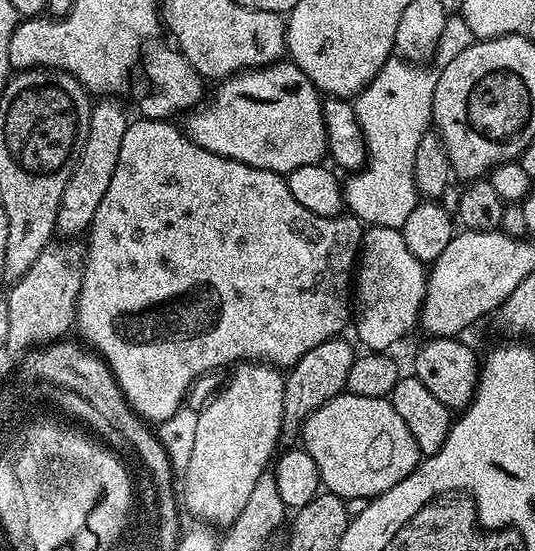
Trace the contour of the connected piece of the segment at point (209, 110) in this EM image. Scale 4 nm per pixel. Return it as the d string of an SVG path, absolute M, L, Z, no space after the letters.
M281 59L273 65L263 65L261 69L246 69L234 77L223 78L217 85L220 86L216 94L207 98L203 108L197 107L187 114L186 132L198 147L241 161L250 167L285 175L298 167L318 165L325 160L328 140L322 115L322 93L293 60Z

